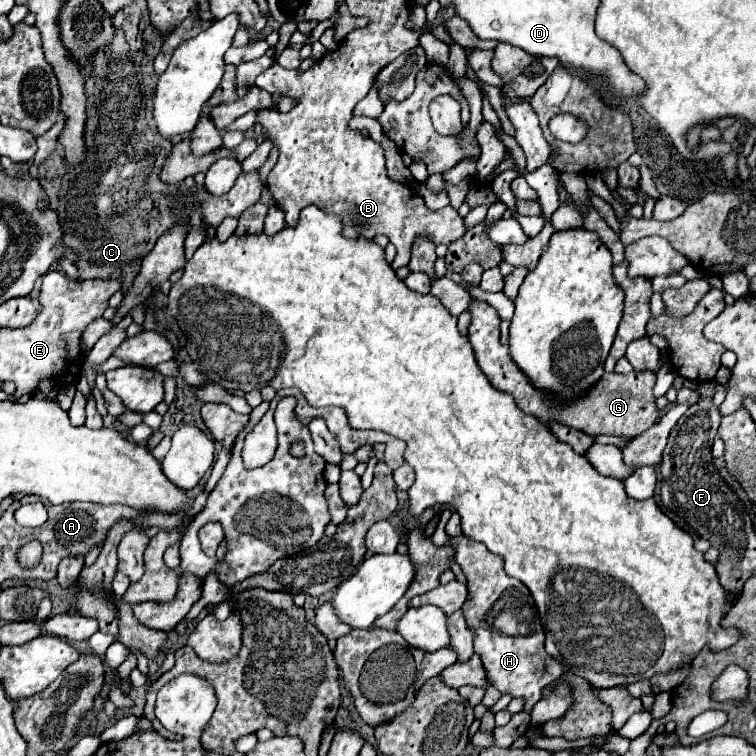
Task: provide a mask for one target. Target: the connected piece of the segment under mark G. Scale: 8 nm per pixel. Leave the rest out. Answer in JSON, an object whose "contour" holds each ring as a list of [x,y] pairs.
{"contour":[[[470,300],[468,312],[472,316],[470,328],[468,328],[468,340],[474,348],[476,362],[480,370],[486,374],[490,384],[496,390],[502,390],[506,394],[512,394],[518,408],[526,414],[538,416],[540,422],[560,422],[564,426],[582,430],[590,436],[608,434],[608,436],[626,436],[636,438],[648,428],[652,428],[658,420],[658,406],[656,396],[652,392],[656,384],[656,372],[630,372],[630,374],[616,374],[616,372],[604,372],[604,376],[588,388],[582,396],[576,400],[560,400],[554,392],[546,392],[536,388],[528,376],[516,366],[516,362],[510,356],[510,350],[506,344],[500,342],[500,316],[498,312],[488,304],[480,300]]]}

